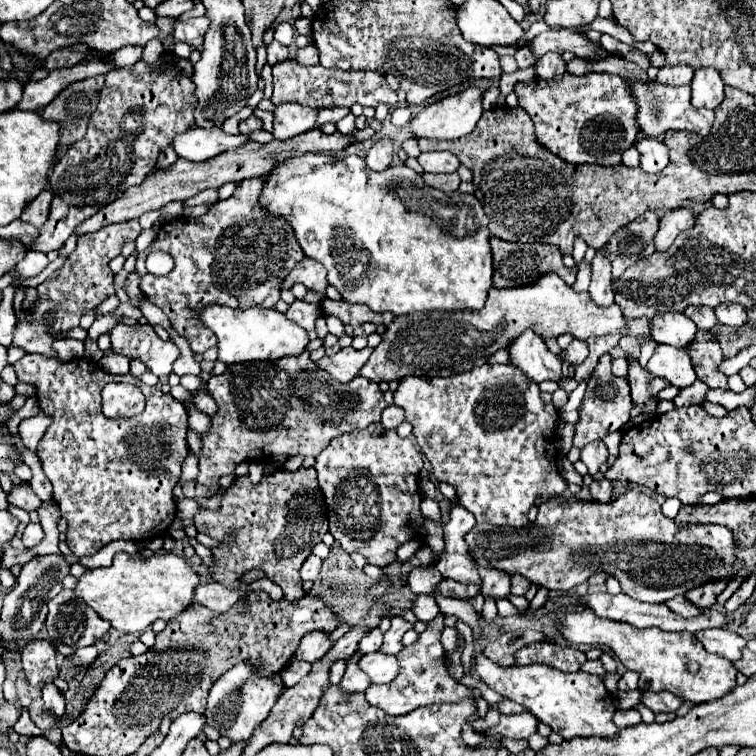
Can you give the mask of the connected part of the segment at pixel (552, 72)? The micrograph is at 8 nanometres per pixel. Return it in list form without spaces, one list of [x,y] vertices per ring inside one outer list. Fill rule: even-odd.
[[[549,52],[537,62],[537,78],[541,80],[553,80],[557,74],[565,72],[565,62],[561,60],[561,54]]]

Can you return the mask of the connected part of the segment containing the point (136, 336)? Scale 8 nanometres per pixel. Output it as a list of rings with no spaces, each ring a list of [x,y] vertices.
[[[117,324],[111,332],[111,350],[129,358],[139,358],[155,376],[169,376],[171,366],[179,356],[173,342],[163,342],[149,324]]]

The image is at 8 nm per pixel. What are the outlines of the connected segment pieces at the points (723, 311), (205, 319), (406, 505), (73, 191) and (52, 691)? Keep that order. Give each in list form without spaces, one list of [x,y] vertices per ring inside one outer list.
[[[725,302],[725,304],[719,304],[715,308],[715,316],[721,324],[725,326],[731,326],[731,328],[743,328],[747,324],[747,314],[745,314],[745,308],[741,304],[735,304],[735,302]]]
[[[209,304],[207,308],[193,312],[201,324],[205,324],[217,336],[219,360],[225,364],[249,362],[249,360],[277,360],[289,354],[301,354],[307,348],[307,332],[291,322],[285,314],[269,308],[227,308],[221,304]]]
[[[375,422],[365,430],[355,430],[331,440],[329,446],[315,458],[315,470],[329,510],[329,532],[337,542],[341,542],[341,548],[347,554],[359,552],[369,564],[385,568],[395,562],[395,552],[399,546],[419,536],[419,530],[425,524],[419,510],[423,498],[419,494],[423,458],[409,438],[401,438],[395,430],[387,430],[383,424]]]
[[[163,52],[151,68],[137,62],[131,68],[105,76],[105,86],[99,94],[101,104],[89,122],[87,134],[83,140],[71,144],[51,170],[51,214],[39,228],[39,238],[27,244],[27,248],[41,252],[61,250],[83,220],[121,196],[125,188],[145,180],[157,162],[159,150],[195,124],[195,84],[191,84],[191,68],[189,60],[173,52]]]
[[[53,682],[43,686],[43,708],[45,714],[51,714],[55,718],[61,718],[65,714],[65,698],[63,694],[57,690],[57,686]]]

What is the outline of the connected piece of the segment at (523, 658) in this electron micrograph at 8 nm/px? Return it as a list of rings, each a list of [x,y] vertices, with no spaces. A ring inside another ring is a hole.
[[[551,642],[529,644],[517,652],[517,664],[547,664],[561,672],[579,672],[581,664],[585,662],[585,652],[571,646],[559,646]]]

